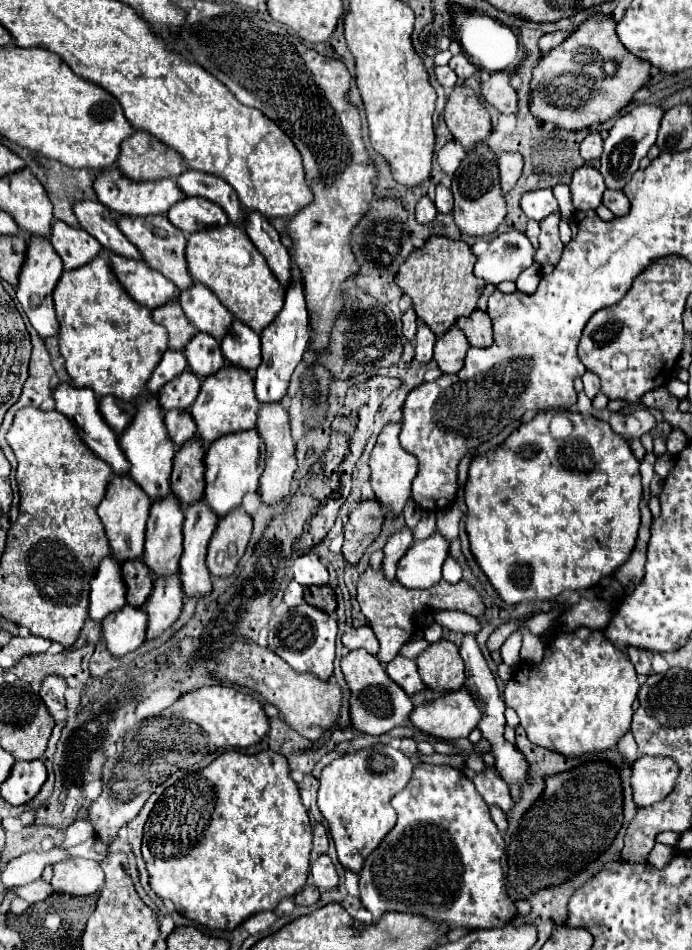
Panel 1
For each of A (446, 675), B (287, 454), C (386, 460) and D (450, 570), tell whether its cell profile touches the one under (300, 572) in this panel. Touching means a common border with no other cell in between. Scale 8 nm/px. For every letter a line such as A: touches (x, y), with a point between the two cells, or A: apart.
A: apart
B: apart
C: apart
D: apart

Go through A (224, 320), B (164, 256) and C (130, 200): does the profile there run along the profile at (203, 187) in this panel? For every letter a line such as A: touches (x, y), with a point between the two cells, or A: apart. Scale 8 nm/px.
A: apart
B: apart
C: touches (179, 188)

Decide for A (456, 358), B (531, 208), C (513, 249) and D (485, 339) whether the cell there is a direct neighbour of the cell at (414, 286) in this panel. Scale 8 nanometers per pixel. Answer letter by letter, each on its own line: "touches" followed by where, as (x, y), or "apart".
A: touches (445, 331)
B: apart
C: touches (475, 274)
D: touches (464, 315)

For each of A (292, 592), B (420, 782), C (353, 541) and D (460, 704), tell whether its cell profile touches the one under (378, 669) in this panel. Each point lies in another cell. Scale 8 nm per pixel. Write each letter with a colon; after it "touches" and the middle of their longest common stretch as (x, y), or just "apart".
A: apart
B: apart
C: apart
D: touches (408, 717)

